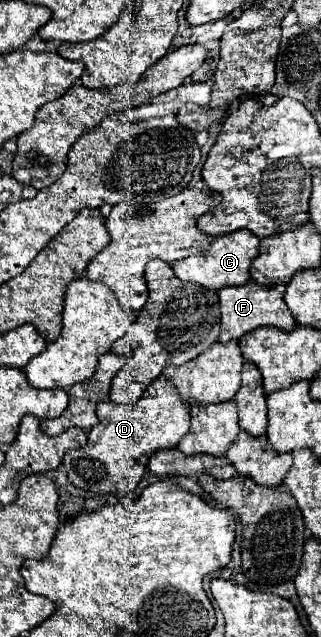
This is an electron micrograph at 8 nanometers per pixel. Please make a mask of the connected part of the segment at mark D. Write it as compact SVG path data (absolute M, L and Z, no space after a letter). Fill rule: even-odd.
M164 375L154 379L146 387L140 401L134 405L102 401L96 407L100 423L90 429L88 443L82 449L74 449L64 455L64 473L76 487L84 491L112 495L130 493L142 479L150 455L160 449L174 449L180 443L180 439L188 433L188 411L188 405L182 403L176 387L170 379L164 379Z

